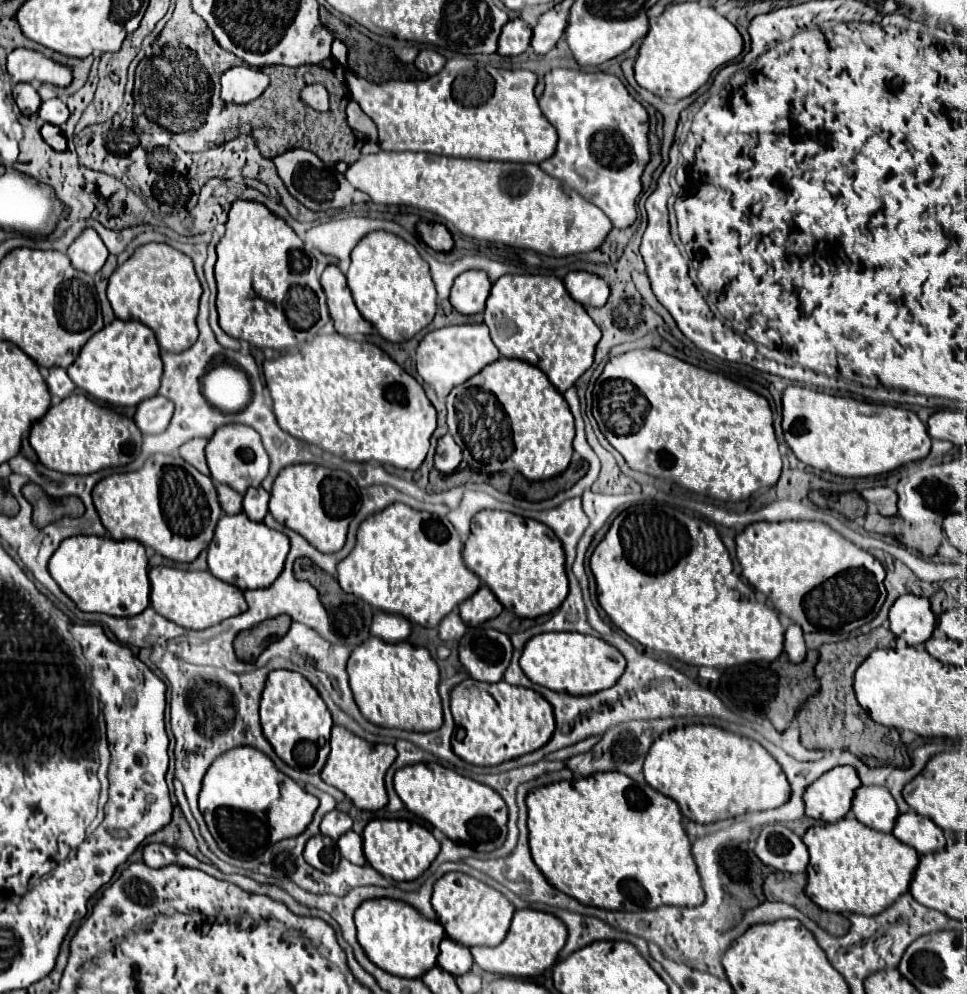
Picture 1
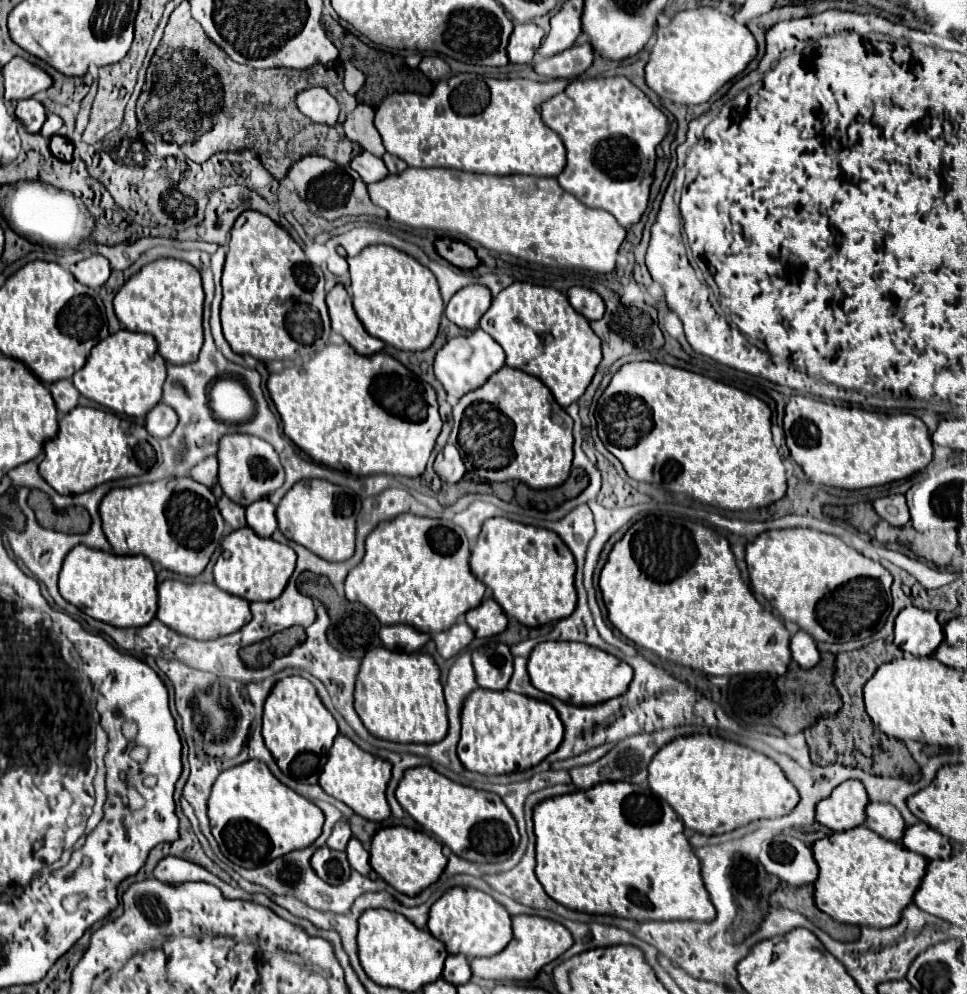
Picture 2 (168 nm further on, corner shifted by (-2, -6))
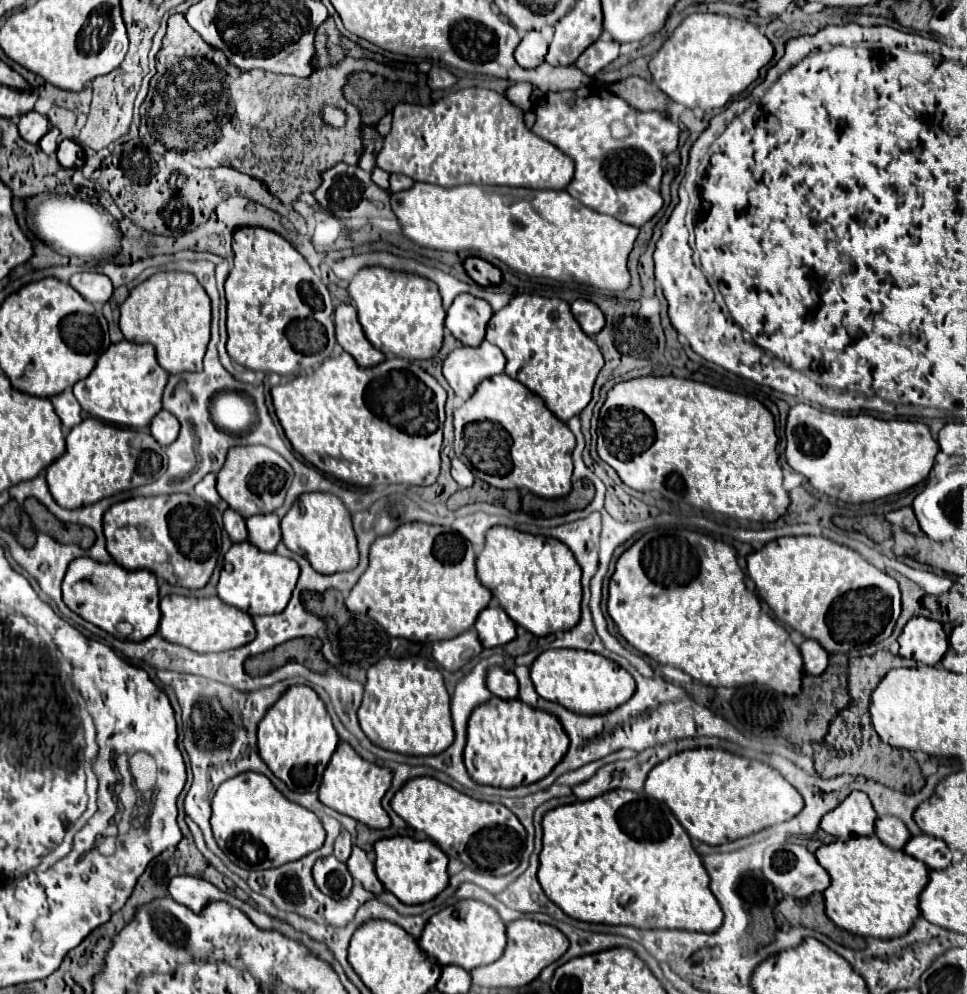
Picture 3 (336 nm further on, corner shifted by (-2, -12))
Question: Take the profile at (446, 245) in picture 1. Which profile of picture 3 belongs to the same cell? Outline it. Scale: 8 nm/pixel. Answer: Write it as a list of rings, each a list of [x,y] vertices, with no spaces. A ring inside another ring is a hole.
[[[481,258],[465,260],[465,272],[481,286],[499,286],[501,284],[501,270]]]

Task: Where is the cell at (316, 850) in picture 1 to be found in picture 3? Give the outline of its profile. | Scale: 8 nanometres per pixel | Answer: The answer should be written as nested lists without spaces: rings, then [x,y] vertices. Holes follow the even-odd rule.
[[[327,856],[315,862],[313,866],[313,880],[315,886],[335,900],[343,900],[351,894],[353,878],[343,862],[339,862],[335,856]]]

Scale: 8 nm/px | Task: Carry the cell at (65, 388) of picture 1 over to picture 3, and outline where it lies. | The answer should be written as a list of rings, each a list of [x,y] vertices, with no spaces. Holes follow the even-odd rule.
[[[65,390],[65,394],[57,394],[53,398],[49,398],[51,404],[55,406],[57,416],[63,422],[63,428],[71,430],[73,426],[77,426],[83,418],[81,418],[81,406],[77,402],[77,398],[73,396],[71,390]]]

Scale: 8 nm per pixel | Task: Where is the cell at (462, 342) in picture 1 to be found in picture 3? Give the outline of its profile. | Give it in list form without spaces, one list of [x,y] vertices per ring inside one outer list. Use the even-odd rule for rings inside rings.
[[[487,340],[477,346],[461,346],[443,362],[443,376],[459,400],[467,400],[481,380],[501,374],[505,368],[503,352]]]

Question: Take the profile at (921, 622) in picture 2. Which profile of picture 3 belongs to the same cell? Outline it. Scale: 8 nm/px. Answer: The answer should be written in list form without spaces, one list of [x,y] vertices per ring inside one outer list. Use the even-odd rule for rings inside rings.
[[[923,616],[911,618],[905,624],[905,630],[899,636],[899,644],[903,658],[913,658],[927,666],[939,664],[949,648],[943,626]]]

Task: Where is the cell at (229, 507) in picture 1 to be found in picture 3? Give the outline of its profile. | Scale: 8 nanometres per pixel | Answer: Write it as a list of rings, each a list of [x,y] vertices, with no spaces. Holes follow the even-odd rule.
[[[227,508],[223,514],[223,524],[225,524],[225,530],[227,530],[231,542],[247,540],[247,526],[245,526],[245,518],[241,518],[241,514]]]

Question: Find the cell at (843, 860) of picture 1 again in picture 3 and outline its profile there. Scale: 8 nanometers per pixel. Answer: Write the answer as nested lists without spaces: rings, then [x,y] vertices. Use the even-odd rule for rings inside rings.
[[[857,836],[821,846],[815,852],[819,864],[831,874],[831,886],[823,892],[827,916],[843,930],[857,936],[899,938],[909,932],[919,912],[919,894],[927,886],[929,870],[913,856],[891,850],[877,836]]]

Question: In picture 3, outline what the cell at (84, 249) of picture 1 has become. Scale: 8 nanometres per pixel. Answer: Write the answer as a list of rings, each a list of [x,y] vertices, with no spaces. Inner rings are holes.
[[[79,272],[71,276],[69,284],[91,304],[105,304],[113,294],[113,284],[109,278],[97,272]]]

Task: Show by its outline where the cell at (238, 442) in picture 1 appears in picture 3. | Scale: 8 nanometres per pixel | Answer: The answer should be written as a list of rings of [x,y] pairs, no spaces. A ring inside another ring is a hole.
[[[235,446],[229,450],[225,466],[217,474],[217,492],[243,518],[275,512],[283,502],[293,480],[291,464],[265,446]]]

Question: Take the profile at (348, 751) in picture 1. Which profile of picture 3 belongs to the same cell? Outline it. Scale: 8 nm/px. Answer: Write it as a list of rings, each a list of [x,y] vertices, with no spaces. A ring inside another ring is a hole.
[[[339,742],[337,750],[333,752],[325,772],[323,772],[323,784],[319,788],[319,800],[321,804],[351,816],[357,822],[367,824],[369,828],[387,828],[391,826],[389,814],[381,806],[381,798],[391,786],[391,770],[375,766],[367,760],[363,760],[347,742]]]

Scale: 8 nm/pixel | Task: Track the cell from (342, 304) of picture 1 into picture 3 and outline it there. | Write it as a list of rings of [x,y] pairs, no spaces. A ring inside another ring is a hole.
[[[341,304],[335,310],[335,326],[337,326],[337,342],[343,346],[345,352],[349,352],[355,362],[363,368],[377,366],[385,360],[385,356],[371,346],[371,342],[365,338],[363,328],[357,320],[357,310],[351,304]]]

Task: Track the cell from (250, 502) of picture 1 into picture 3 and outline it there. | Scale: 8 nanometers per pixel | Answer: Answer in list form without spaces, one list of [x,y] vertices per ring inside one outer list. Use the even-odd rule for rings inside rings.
[[[255,514],[247,520],[249,542],[263,552],[273,552],[281,540],[277,514]]]

